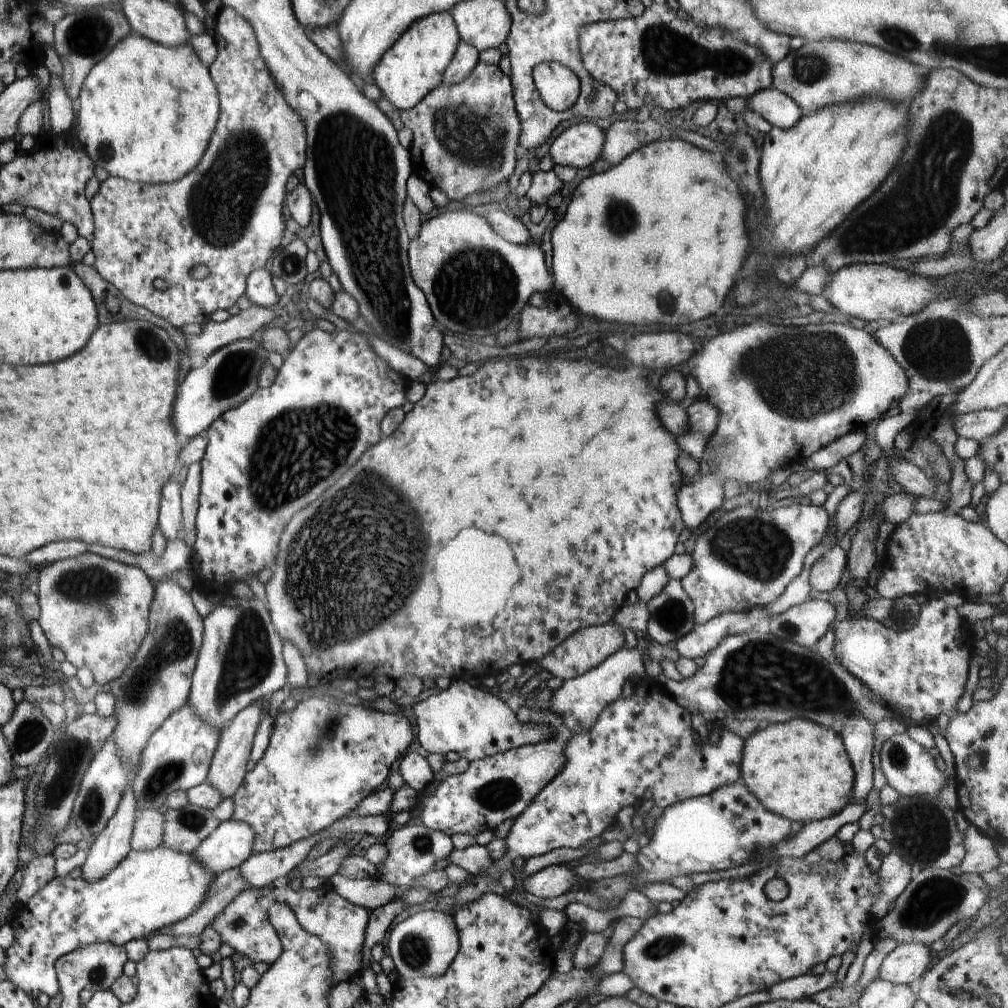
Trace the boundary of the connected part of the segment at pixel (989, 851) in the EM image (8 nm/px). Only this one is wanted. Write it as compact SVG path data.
M974 825L968 826L963 840L965 858L960 866L964 873L980 875L981 872L996 869L1002 863L995 852L993 841L983 836Z

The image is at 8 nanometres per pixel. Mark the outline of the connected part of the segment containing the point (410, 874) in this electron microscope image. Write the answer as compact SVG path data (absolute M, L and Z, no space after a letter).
M412 822L404 826L393 827L393 834L385 843L387 851L386 860L376 870L379 872L376 875L381 882L390 884L405 891L396 898L402 900L410 907L417 904L423 904L429 900L432 893L428 891L426 886L413 887L413 885L422 877L435 870L436 862L446 860L453 854L455 850L451 842L451 838L439 831L429 830L422 824Z

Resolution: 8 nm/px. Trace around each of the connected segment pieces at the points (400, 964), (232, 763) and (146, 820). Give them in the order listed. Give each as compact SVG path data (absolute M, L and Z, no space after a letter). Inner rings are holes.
M426 910L400 922L390 933L386 952L394 960L396 972L403 979L444 975L459 952L459 937L452 916Z
M270 698L259 699L254 705L248 706L242 710L233 720L232 723L221 730L221 738L219 739L218 749L214 754L207 784L210 787L216 788L221 795L221 798L233 798L233 795L238 791L246 777L246 765L251 759L251 751L253 741L261 720L262 713L268 713Z
M156 809L141 810L132 835L132 850L150 851L163 842L164 818Z

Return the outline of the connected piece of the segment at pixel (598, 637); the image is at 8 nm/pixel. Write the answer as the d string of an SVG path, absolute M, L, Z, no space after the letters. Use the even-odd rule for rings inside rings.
M613 622L579 629L569 638L566 638L562 645L547 653L535 663L537 663L539 669L546 670L551 676L561 678L563 681L581 676L599 666L618 650L623 649L625 643L623 630L615 626Z

